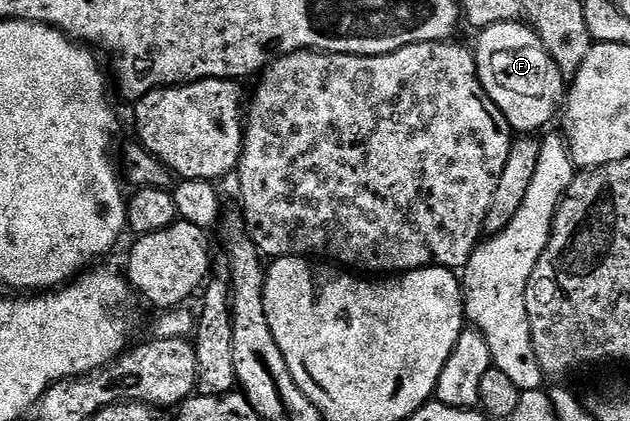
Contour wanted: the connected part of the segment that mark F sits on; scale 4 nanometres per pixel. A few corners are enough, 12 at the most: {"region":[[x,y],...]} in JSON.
{"region":[[523,21],[482,28],[473,54],[512,132],[560,114],[565,76]]}

